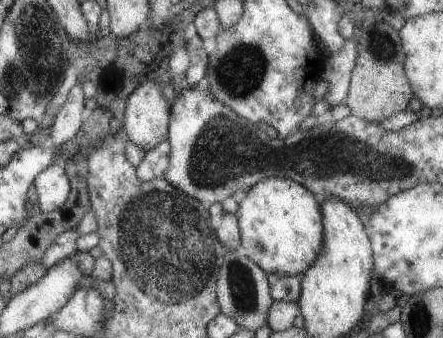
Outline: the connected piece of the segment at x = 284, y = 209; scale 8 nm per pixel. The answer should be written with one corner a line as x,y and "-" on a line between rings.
271,176
251,186
236,214
222,215
216,232
225,251
240,249
267,275
303,275
323,246
321,206
303,184

